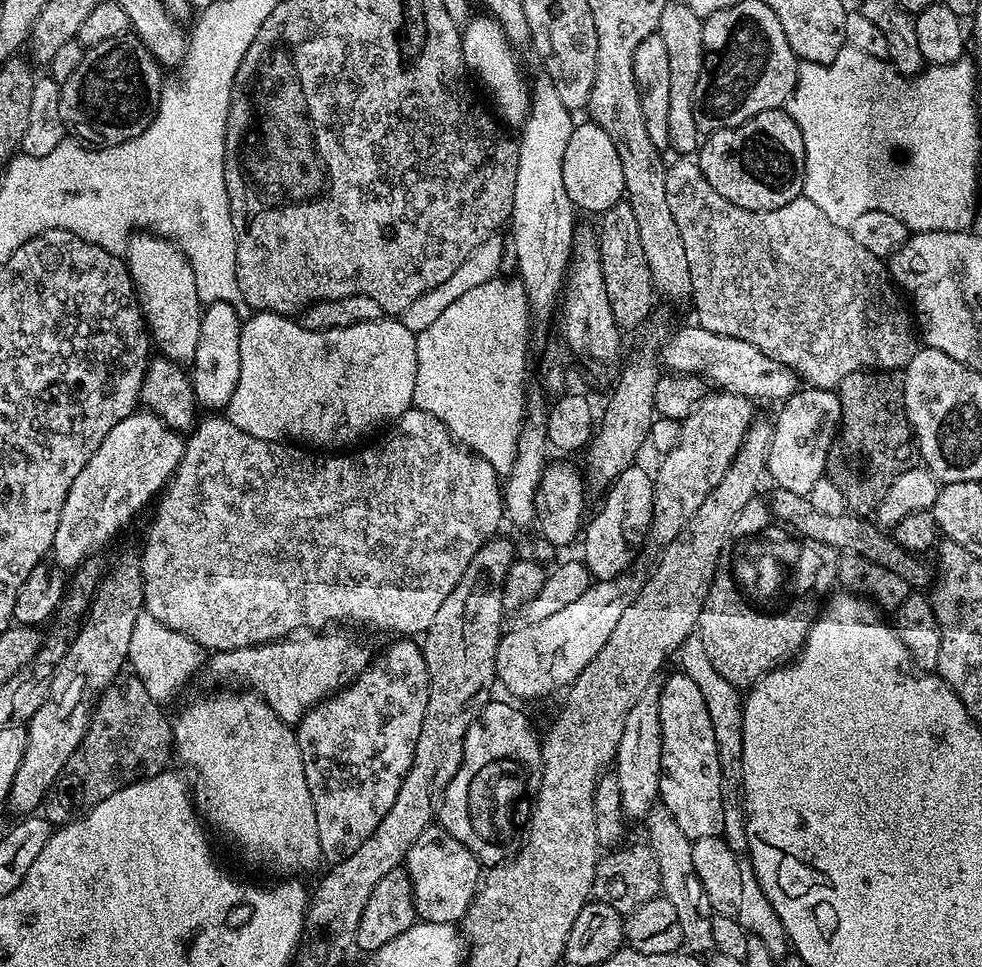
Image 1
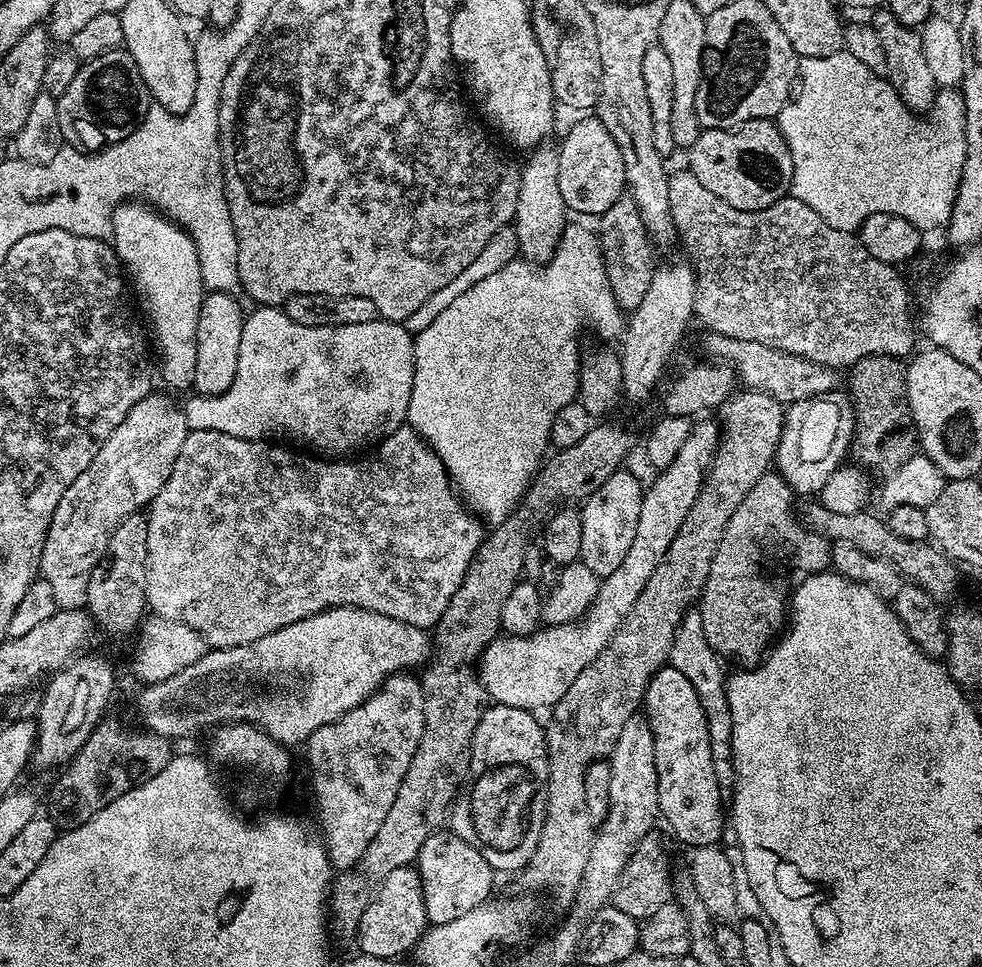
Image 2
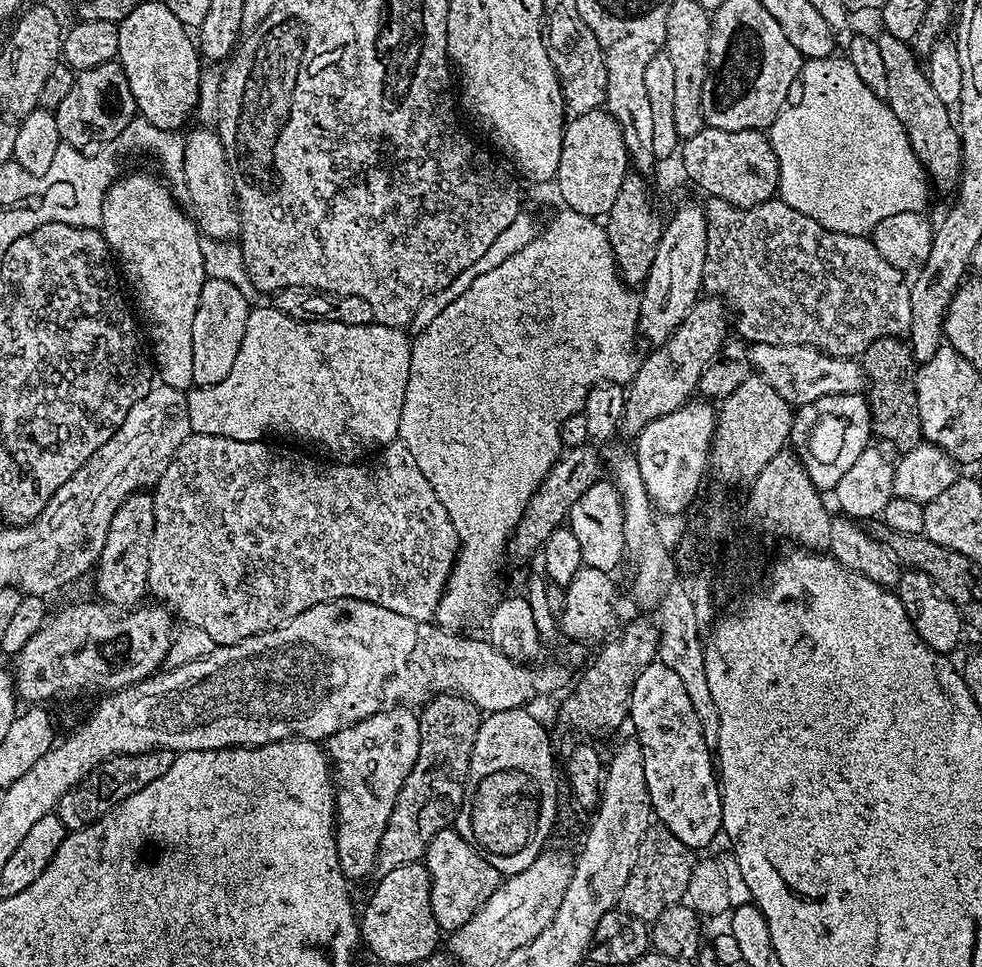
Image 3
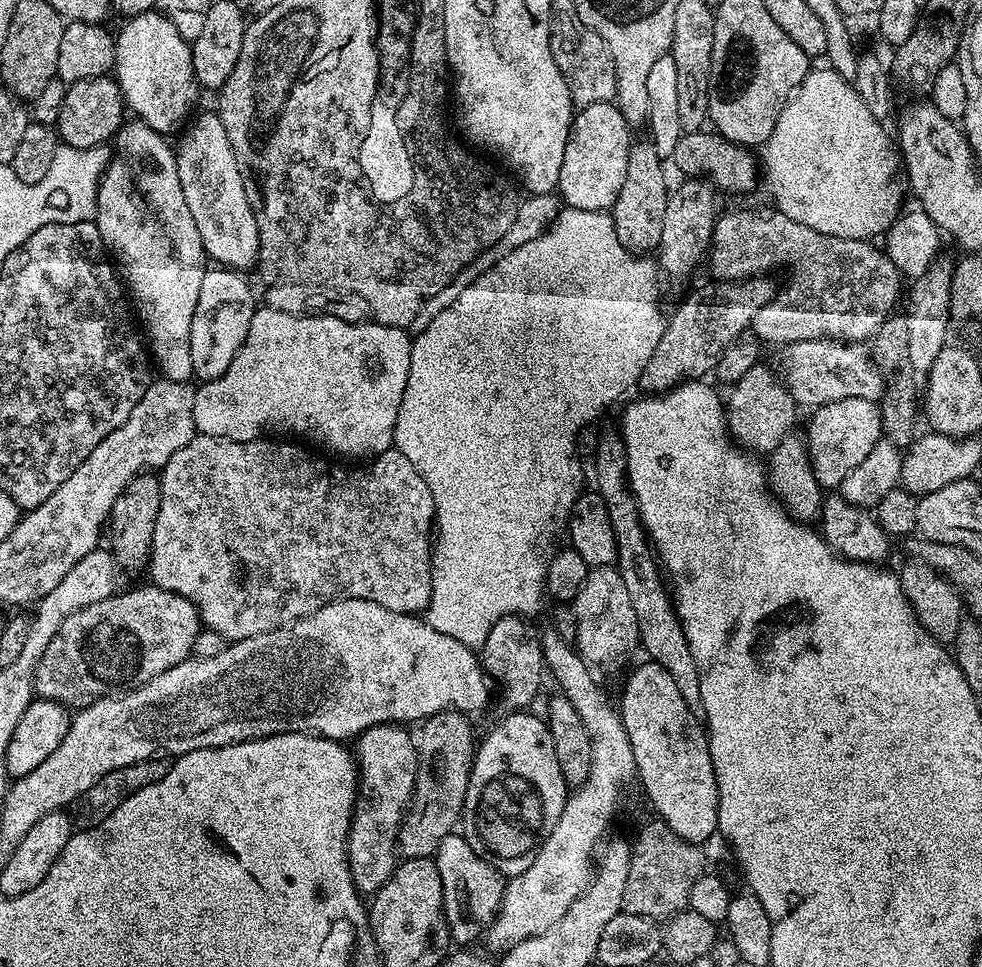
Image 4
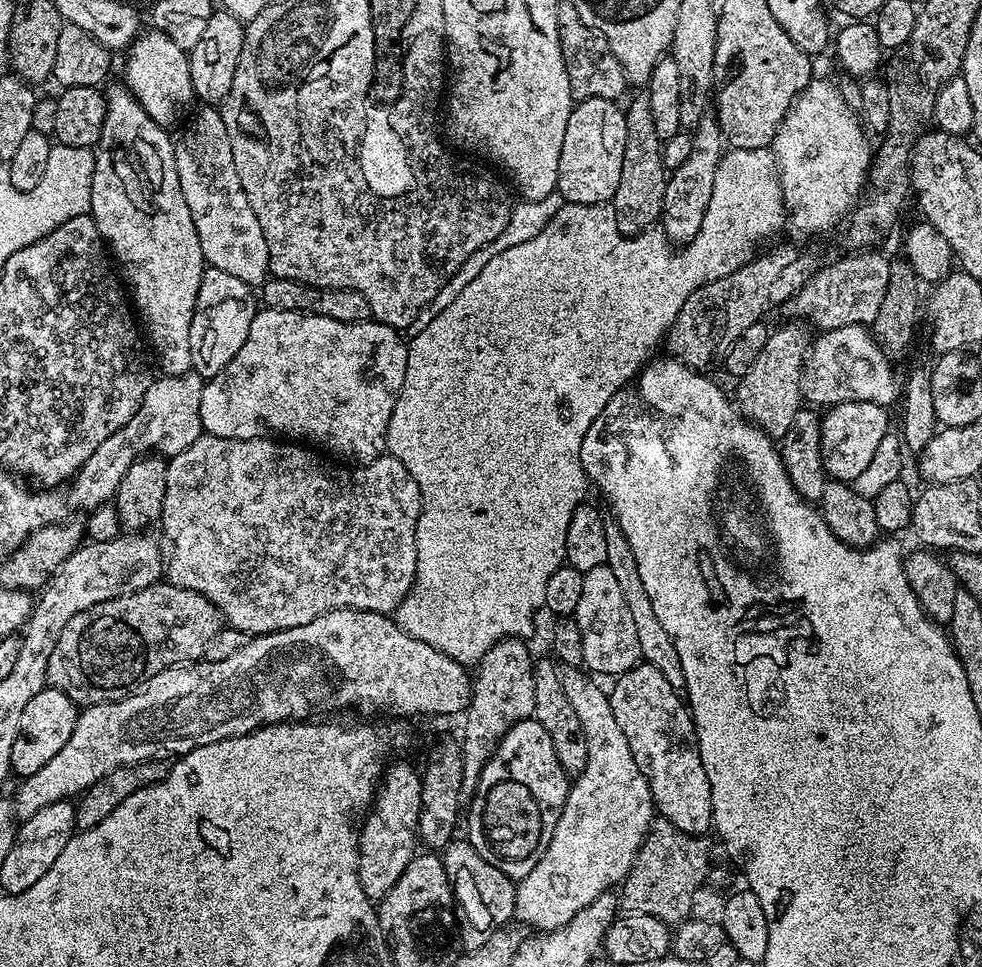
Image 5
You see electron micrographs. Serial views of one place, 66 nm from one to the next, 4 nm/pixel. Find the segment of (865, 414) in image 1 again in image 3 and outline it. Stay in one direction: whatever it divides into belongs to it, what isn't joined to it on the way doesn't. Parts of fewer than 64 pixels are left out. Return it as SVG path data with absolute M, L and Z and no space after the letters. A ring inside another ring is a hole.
M887 336L886 338L880 338L878 342L874 342L869 348L862 353L862 367L864 369L864 379L866 381L866 399L868 402L868 409L872 415L872 431L877 437L881 436L884 440L889 440L894 447L897 448L897 453L903 454L910 450L914 450L922 442L922 437L920 434L920 419L918 418L918 394L916 393L916 370L917 362L914 357L912 357L911 347L903 339L897 338L895 336Z

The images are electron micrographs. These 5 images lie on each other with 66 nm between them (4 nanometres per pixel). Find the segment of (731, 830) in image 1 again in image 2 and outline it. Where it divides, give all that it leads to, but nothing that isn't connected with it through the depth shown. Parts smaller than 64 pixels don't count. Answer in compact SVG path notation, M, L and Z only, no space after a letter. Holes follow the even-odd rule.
M685 615L680 629L676 631L674 642L670 646L668 664L679 670L694 686L698 693L698 702L702 702L702 710L706 714L706 726L710 730L710 754L714 758L714 774L718 778L718 786L722 790L731 790L736 786L736 771L732 761L732 719L730 718L730 702L726 687L726 672L720 669L721 657L706 642L706 634L700 625L699 615Z

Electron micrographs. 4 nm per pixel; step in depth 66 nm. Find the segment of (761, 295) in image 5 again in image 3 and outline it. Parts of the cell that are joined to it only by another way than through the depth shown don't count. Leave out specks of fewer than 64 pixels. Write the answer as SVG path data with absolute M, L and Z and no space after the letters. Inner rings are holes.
M701 298L696 301L695 306L690 310L690 314L686 314L686 318L680 323L678 327L674 330L674 334L670 334L670 338L665 342L665 344L659 345L652 350L649 356L645 355L640 361L640 369L637 370L635 378L633 378L632 383L627 385L626 388L626 432L630 434L629 437L635 438L639 436L642 429L645 428L650 422L654 422L658 418L662 418L666 414L670 414L674 410L678 410L681 406L689 403L689 400L693 397L691 396L697 391L700 385L700 379L702 378L702 370L706 370L706 366L710 366L715 362L717 356L720 355L726 341L730 336L730 313L723 300L719 298Z

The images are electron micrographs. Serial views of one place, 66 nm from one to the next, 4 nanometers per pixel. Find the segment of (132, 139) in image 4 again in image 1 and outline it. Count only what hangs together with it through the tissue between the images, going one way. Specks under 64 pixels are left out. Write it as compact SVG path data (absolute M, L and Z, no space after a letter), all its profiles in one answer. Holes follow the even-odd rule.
M142 230L129 237L124 261L151 339L163 348L167 359L190 364L197 349L202 305L197 296L193 268L184 252L171 240Z

